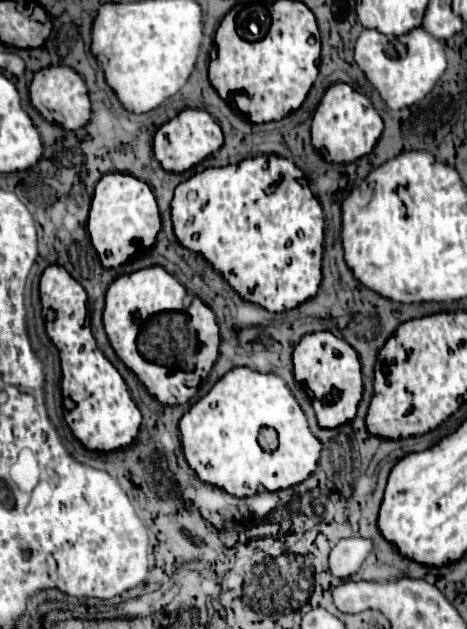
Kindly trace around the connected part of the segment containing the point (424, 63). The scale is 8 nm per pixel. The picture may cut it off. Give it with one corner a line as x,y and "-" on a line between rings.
421,26
405,36
399,36
397,46
393,46
389,36
377,30
363,30
355,44
355,62
365,72
367,80
379,90
381,98
391,110
401,110
423,100
433,90
447,66
443,44

